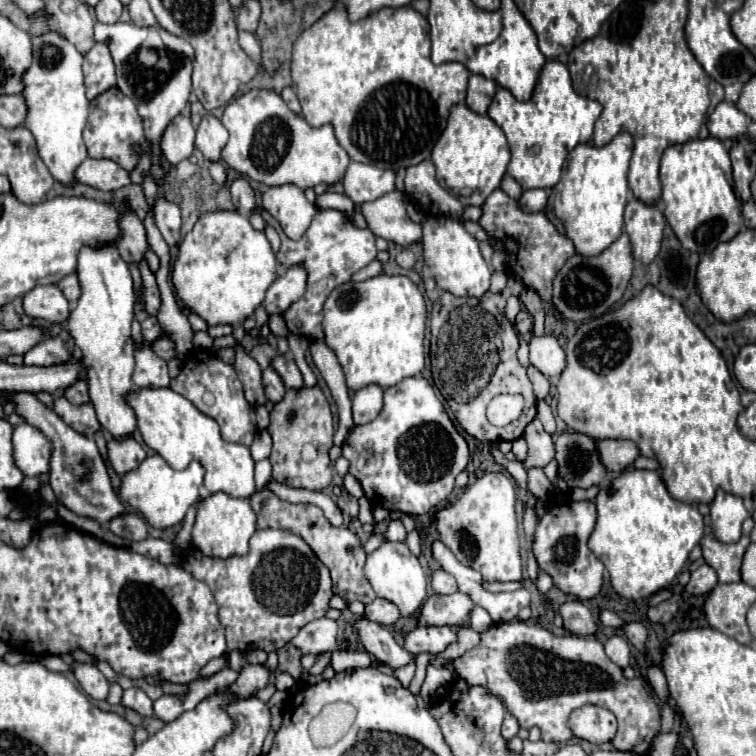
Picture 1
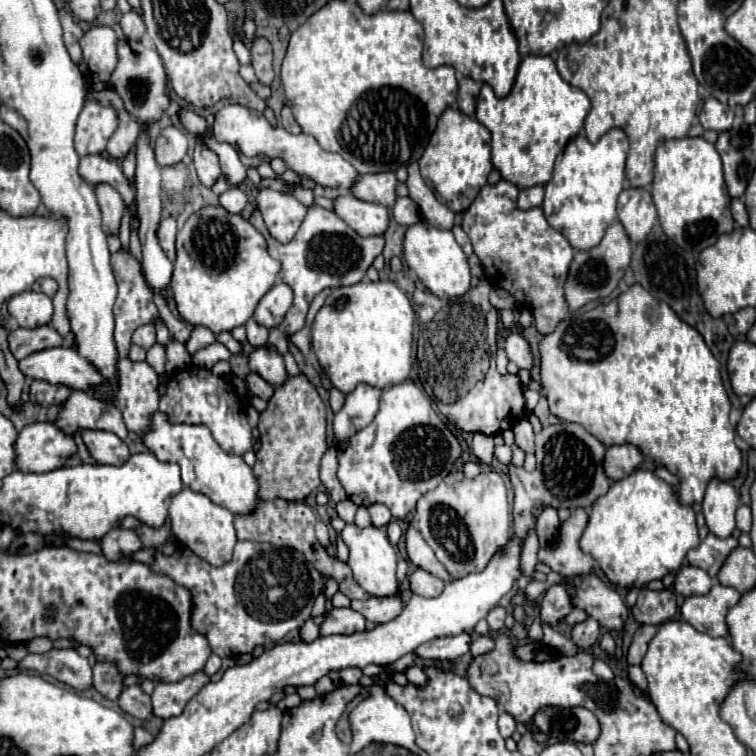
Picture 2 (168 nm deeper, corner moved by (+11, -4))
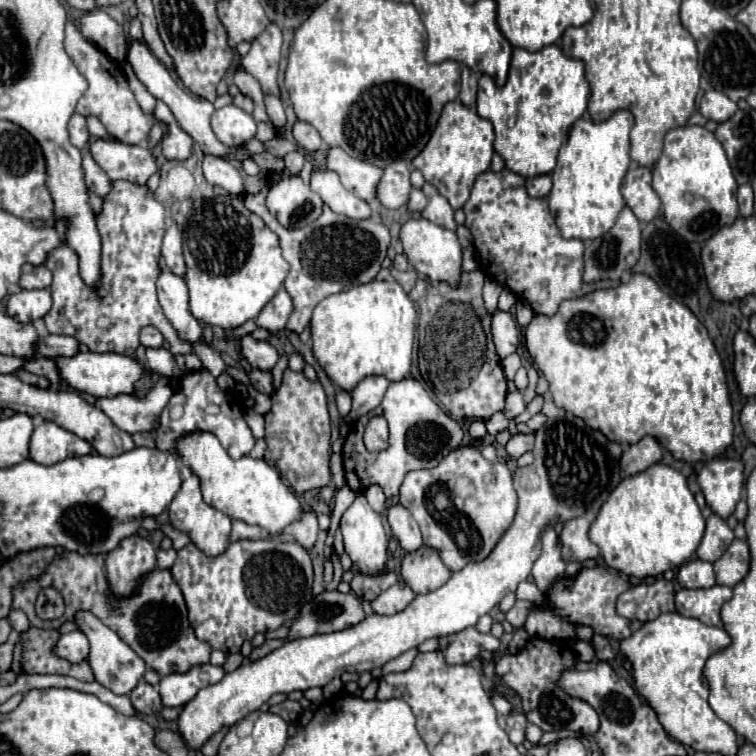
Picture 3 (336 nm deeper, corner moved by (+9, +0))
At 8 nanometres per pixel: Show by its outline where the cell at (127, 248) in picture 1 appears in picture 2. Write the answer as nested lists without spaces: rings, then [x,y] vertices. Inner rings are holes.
[[[95,184],[93,188],[95,188],[97,204],[99,204],[99,210],[103,216],[103,230],[107,234],[117,234],[119,222],[121,222],[123,210],[125,210],[123,198],[111,184]]]

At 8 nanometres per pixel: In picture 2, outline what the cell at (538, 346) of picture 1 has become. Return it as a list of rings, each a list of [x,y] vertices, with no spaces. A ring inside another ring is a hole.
[[[509,332],[505,338],[505,352],[511,362],[515,362],[519,368],[531,370],[533,366],[533,354],[527,344],[527,340],[519,332]]]

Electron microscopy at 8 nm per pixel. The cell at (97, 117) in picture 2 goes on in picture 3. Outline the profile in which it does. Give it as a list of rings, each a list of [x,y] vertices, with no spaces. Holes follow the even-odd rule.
[[[73,114],[69,120],[69,134],[71,134],[71,144],[77,146],[79,150],[89,144],[89,130],[87,130],[87,120],[81,114]]]

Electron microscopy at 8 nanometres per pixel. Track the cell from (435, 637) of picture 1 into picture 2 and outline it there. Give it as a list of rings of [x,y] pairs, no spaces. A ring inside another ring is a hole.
[[[459,634],[459,636],[435,638],[431,642],[425,642],[415,652],[417,652],[417,656],[421,656],[425,660],[453,662],[455,658],[467,654],[469,646],[471,646],[471,634]]]

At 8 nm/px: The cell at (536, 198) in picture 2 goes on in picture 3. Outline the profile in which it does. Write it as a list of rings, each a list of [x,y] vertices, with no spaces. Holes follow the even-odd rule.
[[[537,176],[537,178],[529,178],[525,182],[525,190],[531,198],[545,198],[551,190],[551,176]]]

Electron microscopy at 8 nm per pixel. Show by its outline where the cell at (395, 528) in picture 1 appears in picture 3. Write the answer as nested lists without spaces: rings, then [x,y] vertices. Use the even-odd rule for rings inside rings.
[[[369,486],[365,490],[365,498],[367,498],[367,502],[371,504],[371,508],[377,514],[381,514],[381,512],[387,510],[387,498],[385,498],[385,494],[383,494],[383,490],[379,486]]]

